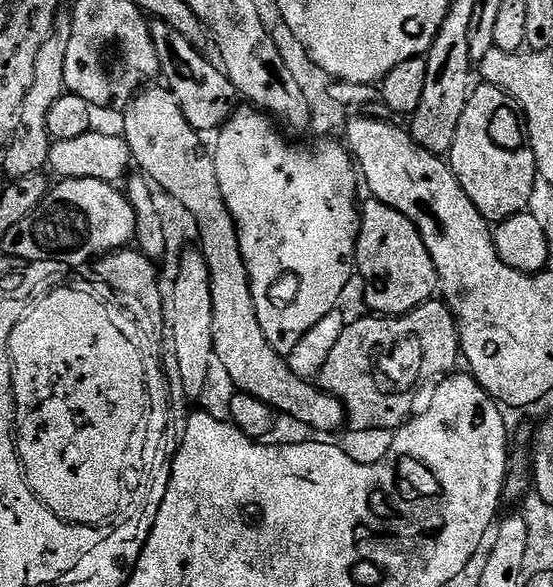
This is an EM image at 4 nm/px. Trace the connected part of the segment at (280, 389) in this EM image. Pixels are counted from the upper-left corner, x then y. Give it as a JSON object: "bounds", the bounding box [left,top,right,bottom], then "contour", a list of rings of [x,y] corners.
{"bounds":[123,88,347,437],"contour":[[[166,88],[142,90],[123,111],[125,117],[125,131],[123,138],[126,141],[132,155],[132,162],[141,166],[140,174],[154,184],[165,182],[178,183],[181,188],[172,192],[176,201],[195,217],[195,225],[198,226],[197,239],[201,247],[200,254],[205,256],[211,291],[211,305],[213,306],[213,354],[217,360],[223,363],[231,377],[234,387],[238,392],[245,392],[253,398],[257,398],[274,412],[282,411],[290,415],[297,423],[318,431],[318,436],[329,437],[332,431],[337,431],[347,423],[345,407],[334,395],[322,391],[320,386],[314,385],[310,380],[300,379],[289,368],[286,356],[281,355],[267,341],[263,329],[257,320],[253,294],[249,289],[249,274],[245,269],[245,262],[241,257],[237,241],[237,227],[233,224],[229,210],[219,193],[215,169],[208,158],[201,156],[201,143],[198,132],[195,131],[177,107],[173,107],[171,97]]]}

